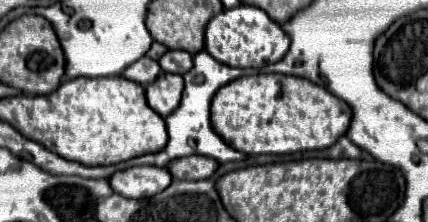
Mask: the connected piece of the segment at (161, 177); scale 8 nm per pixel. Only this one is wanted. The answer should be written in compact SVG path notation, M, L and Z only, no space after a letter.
M142 165L142 167L128 167L112 173L108 177L108 183L112 191L118 195L124 195L130 199L148 199L164 191L172 183L172 177L166 169Z

